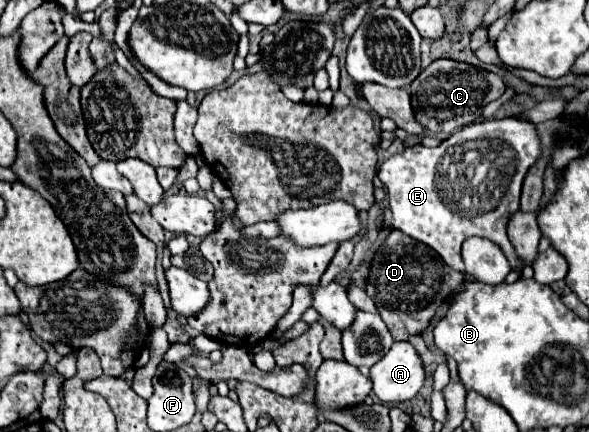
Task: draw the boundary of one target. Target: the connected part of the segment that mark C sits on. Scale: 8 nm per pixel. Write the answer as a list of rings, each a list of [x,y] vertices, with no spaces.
[[[437,59],[409,85],[415,119],[429,129],[431,135],[455,133],[465,125],[477,123],[481,119],[483,107],[499,99],[505,93],[507,85],[497,73],[479,69],[469,63],[453,59]]]

